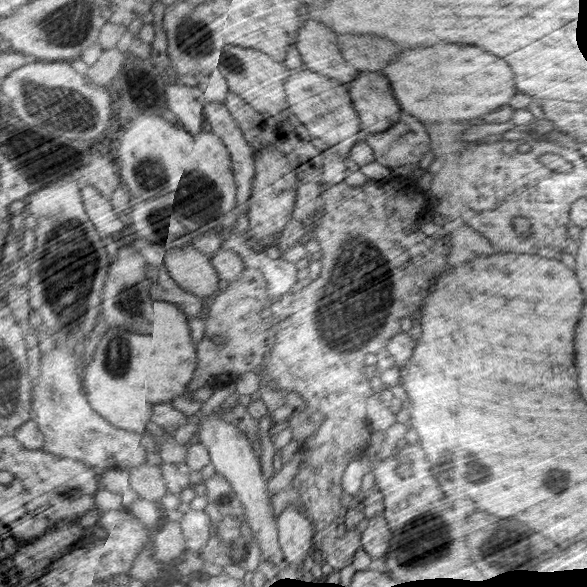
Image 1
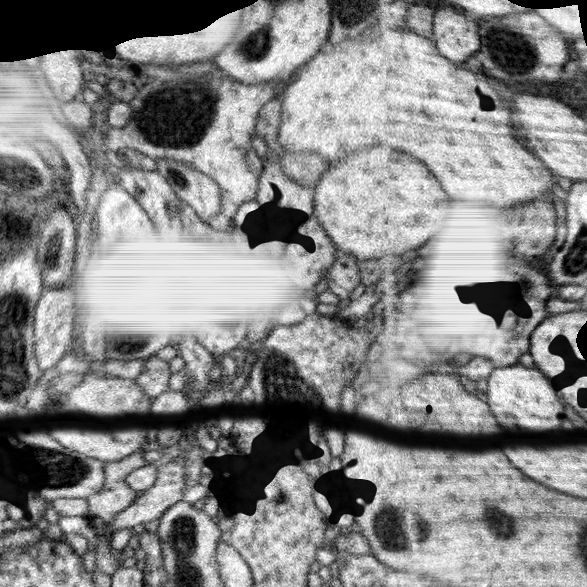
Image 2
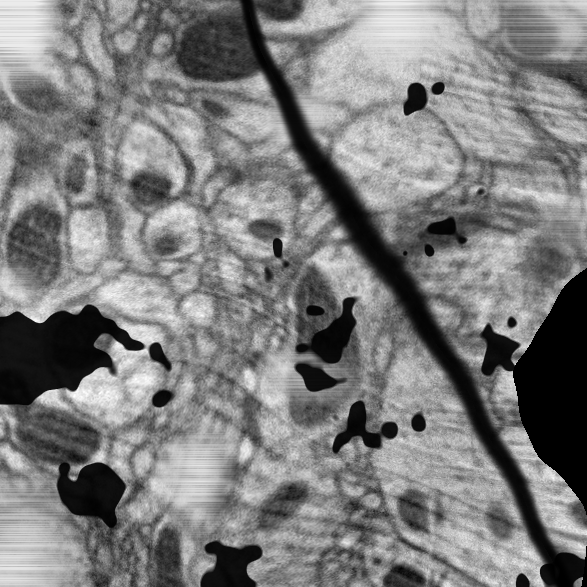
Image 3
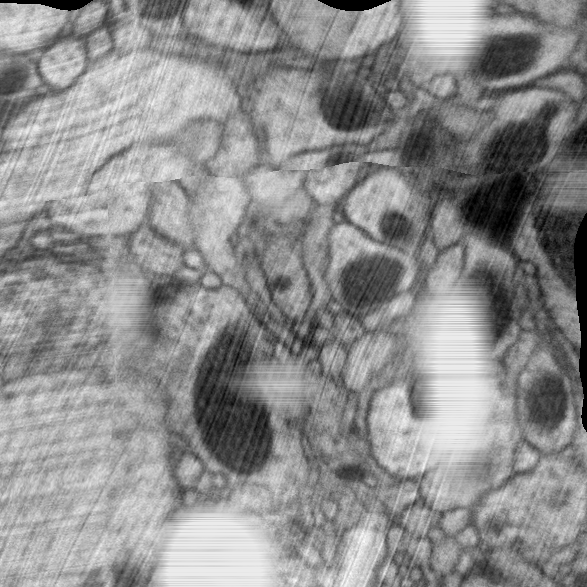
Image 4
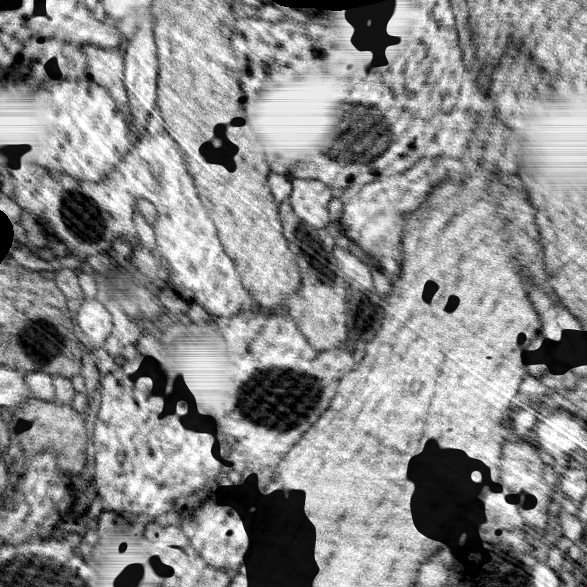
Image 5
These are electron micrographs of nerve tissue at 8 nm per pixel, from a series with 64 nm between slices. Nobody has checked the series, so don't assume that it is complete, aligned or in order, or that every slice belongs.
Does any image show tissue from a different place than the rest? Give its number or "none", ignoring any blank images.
5

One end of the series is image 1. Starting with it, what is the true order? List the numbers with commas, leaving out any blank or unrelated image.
1, 4, 2, 3

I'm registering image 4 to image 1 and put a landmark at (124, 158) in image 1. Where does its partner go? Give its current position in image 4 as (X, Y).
(418, 211)

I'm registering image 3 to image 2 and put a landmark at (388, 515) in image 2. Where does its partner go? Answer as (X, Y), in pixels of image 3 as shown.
(413, 499)

